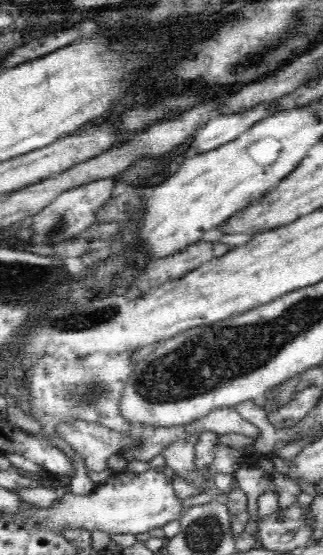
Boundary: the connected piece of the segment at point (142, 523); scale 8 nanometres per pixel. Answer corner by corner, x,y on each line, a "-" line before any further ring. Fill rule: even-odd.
148,470
142,474
129,472
112,472
106,482
97,485
95,491
88,496
80,496
66,488
64,495
48,507
28,505
21,510
23,520
34,520
35,524
43,524
54,532
63,534
68,528
80,530
102,530
106,534
140,534
153,528
164,528
171,520
181,518
183,512
182,499
174,495
173,477
166,477
162,472

